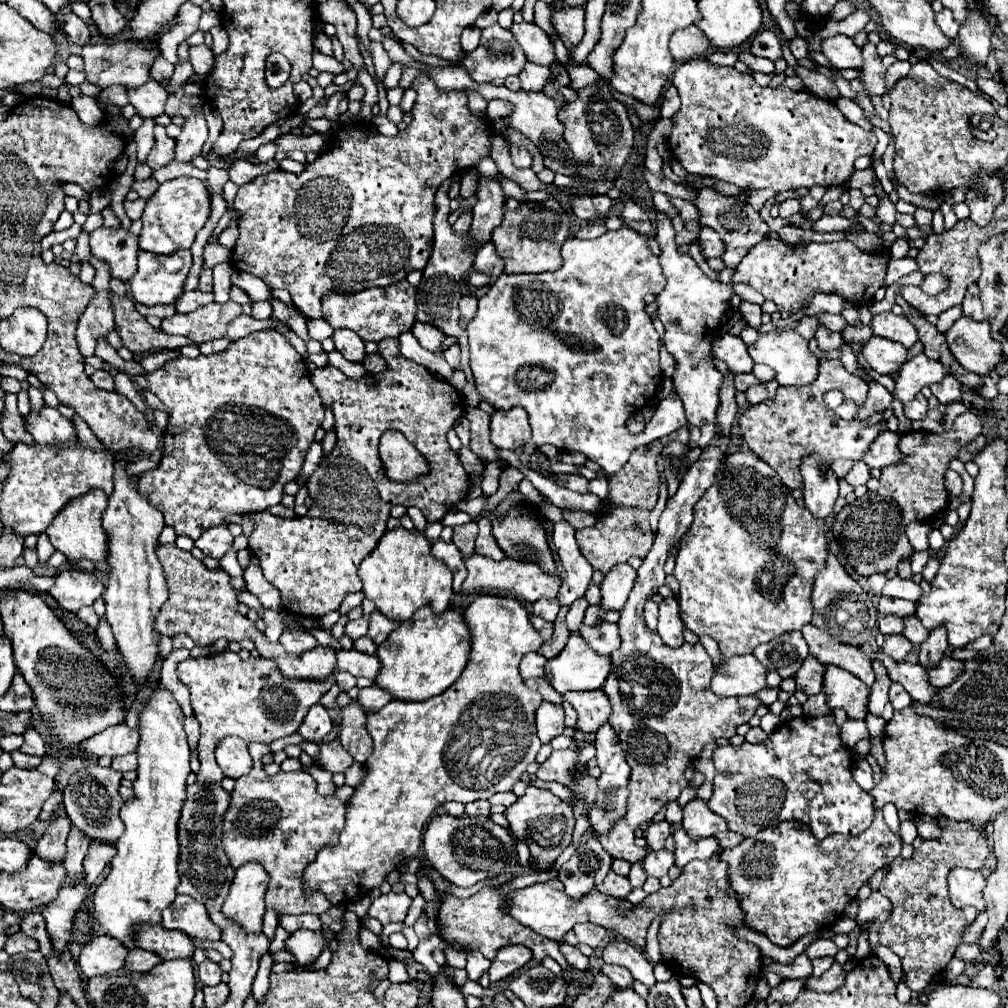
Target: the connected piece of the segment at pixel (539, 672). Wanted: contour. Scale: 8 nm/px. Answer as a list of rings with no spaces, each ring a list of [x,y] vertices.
[[[530,652],[522,658],[520,662],[520,676],[524,680],[528,678],[538,678],[538,676],[544,676],[544,664],[546,664],[546,658],[538,652]]]

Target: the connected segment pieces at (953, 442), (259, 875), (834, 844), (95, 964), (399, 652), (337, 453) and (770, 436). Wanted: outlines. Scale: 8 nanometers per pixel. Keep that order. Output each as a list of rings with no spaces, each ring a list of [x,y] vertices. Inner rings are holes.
[[[964,412],[954,426],[944,434],[908,432],[900,440],[904,460],[882,470],[880,490],[866,492],[854,504],[846,504],[836,516],[832,532],[840,546],[846,566],[858,576],[872,576],[888,572],[902,558],[912,556],[914,548],[906,538],[906,526],[912,520],[932,520],[936,512],[948,508],[948,492],[944,488],[944,474],[958,450],[982,434],[982,424],[974,412]]]
[[[256,860],[236,870],[230,894],[224,902],[224,916],[236,920],[246,932],[262,932],[262,916],[266,910],[264,894],[268,890],[268,872]]]
[[[876,810],[876,818],[872,826],[862,832],[860,836],[828,836],[826,840],[816,840],[812,832],[804,832],[804,824],[796,822],[780,822],[778,826],[764,828],[752,838],[744,838],[736,848],[724,850],[720,860],[728,864],[728,884],[736,892],[740,908],[744,912],[744,924],[756,932],[762,932],[770,938],[770,942],[778,946],[792,946],[800,936],[808,932],[820,932],[822,928],[830,928],[834,920],[844,914],[848,902],[858,896],[858,890],[868,878],[880,870],[882,866],[890,864],[902,848],[902,840],[894,834],[884,818],[882,810]]]
[[[100,936],[88,942],[86,946],[82,946],[78,964],[80,970],[88,978],[92,978],[92,976],[100,976],[124,968],[126,956],[128,956],[128,948],[120,940],[112,936]]]
[[[420,608],[412,620],[402,622],[380,646],[380,676],[376,684],[388,690],[400,700],[428,700],[442,694],[448,686],[460,678],[470,656],[470,630],[464,614],[448,608],[444,614],[434,614],[428,608]]]
[[[382,340],[378,354],[388,362],[388,370],[380,374],[366,374],[360,380],[348,380],[338,368],[324,366],[314,368],[310,372],[312,384],[318,388],[322,404],[334,414],[334,432],[336,446],[332,454],[324,456],[324,462],[316,468],[316,472],[308,478],[306,486],[314,506],[306,512],[306,516],[298,516],[292,520],[274,518],[270,520],[270,512],[254,512],[250,518],[254,522],[254,532],[248,540],[248,548],[260,560],[260,568],[270,584],[274,584],[282,594],[282,608],[296,616],[320,618],[332,610],[336,610],[344,596],[350,592],[362,590],[362,580],[358,576],[360,562],[376,548],[378,540],[386,532],[386,522],[390,518],[390,510],[396,504],[402,506],[418,506],[428,522],[440,522],[448,512],[448,506],[466,498],[470,480],[458,458],[458,454],[450,448],[446,440],[446,432],[454,426],[454,422],[464,414],[462,396],[444,380],[434,378],[428,368],[406,360],[398,352],[398,340]],[[386,430],[400,430],[426,458],[430,470],[422,474],[414,482],[394,482],[382,470],[382,460],[378,456],[378,440]]]
[[[822,358],[816,382],[812,382],[810,386],[780,386],[774,400],[768,400],[760,406],[750,406],[740,416],[746,446],[760,460],[764,460],[780,476],[782,484],[788,486],[790,490],[804,488],[800,464],[806,456],[812,454],[820,456],[824,466],[830,466],[836,458],[848,458],[858,462],[864,458],[876,436],[882,432],[882,424],[868,426],[866,420],[846,422],[834,416],[832,410],[822,400],[822,394],[832,388],[840,388],[844,396],[852,398],[854,402],[866,402],[868,396],[868,384],[846,372],[840,360]]]

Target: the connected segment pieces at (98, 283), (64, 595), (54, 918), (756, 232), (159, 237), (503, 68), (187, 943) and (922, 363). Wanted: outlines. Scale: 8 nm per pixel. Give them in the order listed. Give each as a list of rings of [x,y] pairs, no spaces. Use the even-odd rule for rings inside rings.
[[[92,258],[92,266],[96,268],[96,276],[92,282],[94,300],[92,300],[92,304],[88,304],[88,308],[80,316],[78,330],[76,330],[78,350],[84,358],[94,354],[98,336],[108,336],[108,332],[114,330],[114,310],[112,310],[108,268],[104,268],[104,264],[100,264],[94,258]]]
[[[66,568],[58,572],[50,596],[68,612],[78,612],[82,606],[92,606],[104,594],[104,584],[90,572]]]
[[[76,884],[72,888],[62,888],[58,898],[42,910],[52,944],[60,952],[70,942],[70,934],[72,934],[70,928],[74,922],[74,914],[80,910],[80,904],[86,898],[86,894],[88,894],[88,888],[84,884]]]
[[[704,188],[698,194],[696,206],[700,210],[700,218],[708,220],[708,226],[712,226],[720,234],[720,238],[724,240],[726,252],[724,252],[722,260],[728,268],[736,268],[740,264],[740,260],[750,252],[750,248],[754,248],[758,242],[768,238],[768,232],[770,232],[768,224],[760,218],[760,214],[748,202],[740,202],[734,196],[724,196],[724,194],[718,194],[710,188]],[[714,218],[724,218],[724,220],[714,220]]]
[[[174,178],[156,190],[152,198],[148,198],[146,210],[142,214],[144,228],[140,232],[142,250],[152,254],[172,254],[174,250],[190,248],[196,232],[204,226],[210,216],[210,196],[204,182],[196,178]]]
[[[498,24],[482,30],[480,44],[474,52],[460,62],[470,78],[478,84],[492,82],[494,78],[518,76],[526,64],[524,52],[520,52],[514,36],[502,30]]]
[[[136,924],[134,942],[142,950],[156,952],[164,960],[192,958],[194,944],[188,934],[178,930],[166,930],[162,924]]]
[[[918,354],[912,360],[908,360],[908,364],[904,364],[904,368],[898,372],[892,396],[902,404],[906,404],[924,386],[938,382],[942,376],[944,376],[944,366],[938,360],[932,360],[926,354]]]

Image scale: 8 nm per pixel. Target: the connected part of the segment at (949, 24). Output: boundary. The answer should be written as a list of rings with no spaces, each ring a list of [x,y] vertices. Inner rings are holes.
[[[944,8],[944,10],[940,10],[940,12],[936,14],[936,24],[938,24],[938,28],[940,28],[948,38],[956,38],[956,32],[958,32],[960,24],[954,20],[954,16],[952,16],[952,12],[950,12],[948,8]]]

